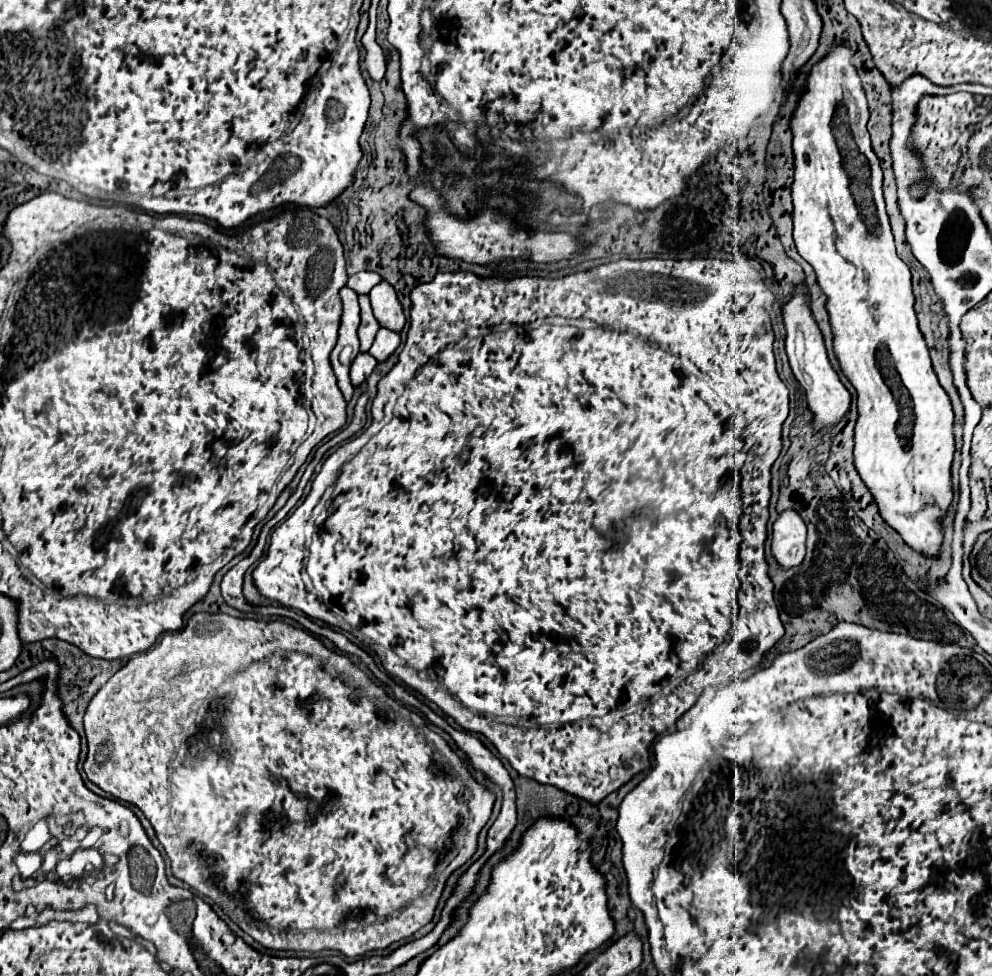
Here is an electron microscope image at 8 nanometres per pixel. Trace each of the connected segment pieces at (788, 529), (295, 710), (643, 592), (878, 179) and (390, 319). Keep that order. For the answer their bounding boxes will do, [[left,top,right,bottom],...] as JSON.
[[773,511,805,569],[83,613,495,957],[253,259,789,805],[789,43,955,557],[369,283,405,333]]

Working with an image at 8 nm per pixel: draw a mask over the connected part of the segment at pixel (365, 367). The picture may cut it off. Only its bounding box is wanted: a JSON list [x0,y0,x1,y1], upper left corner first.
[351,353,377,387]

